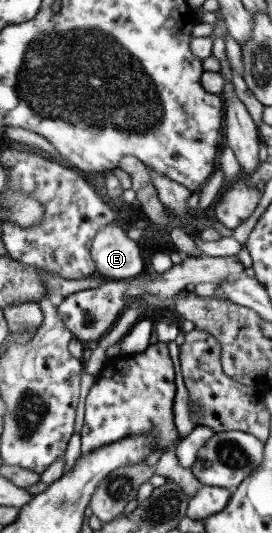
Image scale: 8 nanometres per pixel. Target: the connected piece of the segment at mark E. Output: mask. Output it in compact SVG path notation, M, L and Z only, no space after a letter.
M115 220L93 236L90 256L105 280L128 280L146 270L136 241L125 236Z

